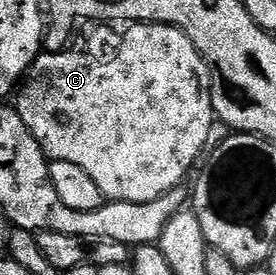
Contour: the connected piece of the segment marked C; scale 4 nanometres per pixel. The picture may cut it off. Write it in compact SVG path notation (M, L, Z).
M130 23L123 28L126 29L123 33L117 33L114 30L117 28L114 27L94 27L91 29L94 30L79 45L71 44L60 53L43 51L38 54L34 65L30 68L29 80L21 86L21 89L23 88L22 94L20 94L21 89L17 94L19 97L16 108L20 119L24 119L24 127L28 127L28 131L32 131L36 143L40 143L40 147L50 161L76 163L76 167L80 167L80 171L84 171L92 178L92 183L96 183L96 187L100 187L103 198L110 201L127 201L128 203L148 203L152 199L160 199L160 195L177 189L183 184L182 180L185 179L186 172L194 164L196 164L195 166L199 164L200 158L207 152L208 146L211 144L210 132L213 131L214 125L216 126L215 94L210 93L212 70L196 51L192 39L188 39L188 35L184 35L179 29L171 25Z

